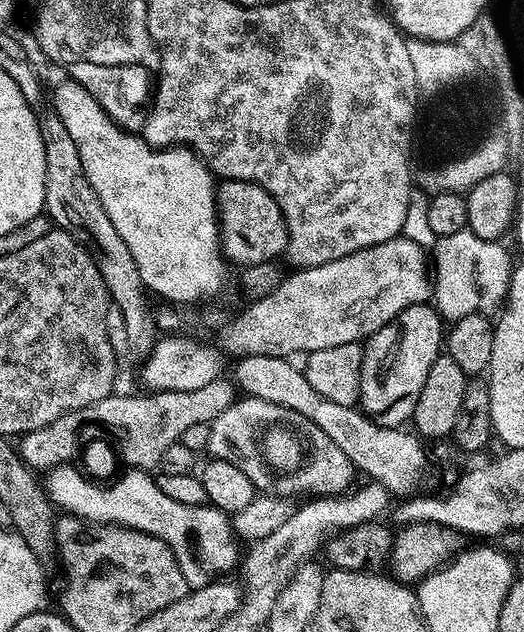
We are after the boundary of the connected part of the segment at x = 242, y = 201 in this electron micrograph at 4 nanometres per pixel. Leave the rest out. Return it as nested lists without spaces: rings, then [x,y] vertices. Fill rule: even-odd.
[[[223,180],[215,194],[221,252],[238,266],[278,261],[287,250],[287,223],[273,198],[252,180]]]

